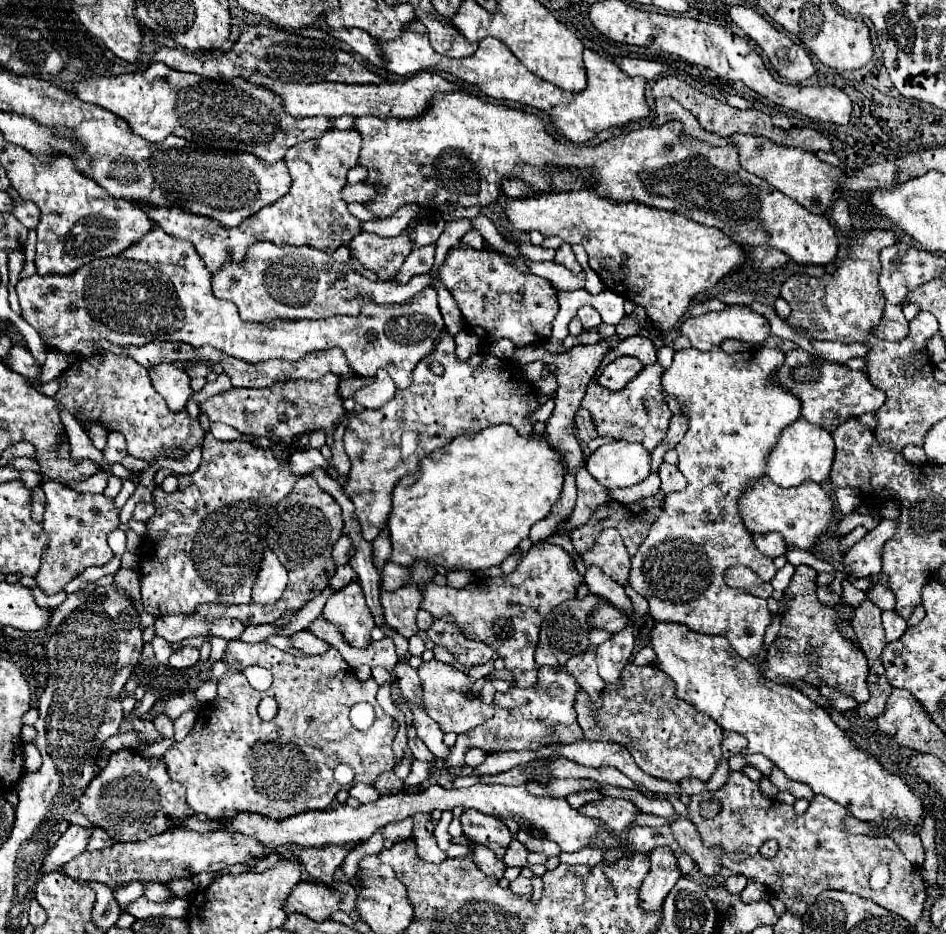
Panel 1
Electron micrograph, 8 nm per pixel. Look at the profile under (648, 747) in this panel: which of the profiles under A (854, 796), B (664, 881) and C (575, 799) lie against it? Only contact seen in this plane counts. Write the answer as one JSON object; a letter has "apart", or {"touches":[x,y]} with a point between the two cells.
{"A":{"touches":[687,701]},"B":"apart","C":"apart"}

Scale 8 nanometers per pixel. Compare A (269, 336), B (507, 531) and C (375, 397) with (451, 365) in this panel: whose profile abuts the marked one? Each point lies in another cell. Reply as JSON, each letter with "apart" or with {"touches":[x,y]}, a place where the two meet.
{"A":{"touches":[419,361]},"B":{"touches":[480,431]},"C":{"touches":[383,404]}}

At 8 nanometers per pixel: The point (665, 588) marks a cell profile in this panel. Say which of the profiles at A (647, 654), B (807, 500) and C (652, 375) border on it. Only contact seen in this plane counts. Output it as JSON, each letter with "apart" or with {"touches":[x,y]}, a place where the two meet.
{"A":"apart","B":{"touches":[739,504]},"C":{"touches":[661,384]}}

